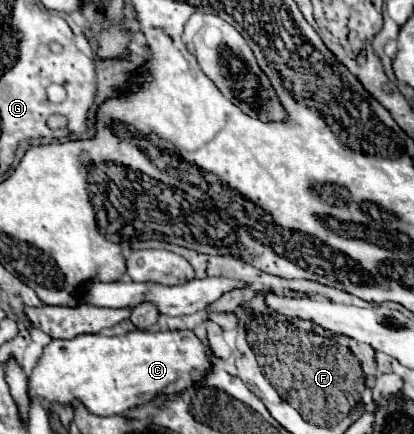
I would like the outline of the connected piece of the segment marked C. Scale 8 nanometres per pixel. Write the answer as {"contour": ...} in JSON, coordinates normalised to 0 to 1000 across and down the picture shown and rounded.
{"contour":[[[316,763],[307,772],[191,772],[171,786],[123,786],[109,795],[94,836],[65,869],[70,915],[99,929],[186,933],[196,929],[215,952],[239,961],[292,956],[316,938],[365,924],[379,910],[428,910],[490,873],[510,846],[510,804],[486,790],[461,763]]]}

